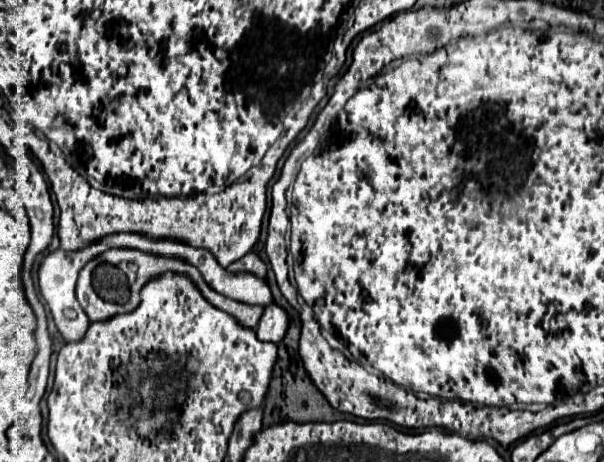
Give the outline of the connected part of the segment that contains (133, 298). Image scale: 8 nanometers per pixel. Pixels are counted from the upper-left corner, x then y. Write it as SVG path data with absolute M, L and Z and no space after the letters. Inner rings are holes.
M135 249L105 251L97 259L89 261L81 269L81 273L79 273L77 299L79 299L79 303L81 303L81 307L87 313L91 323L95 323L95 321L109 321L111 317L115 317L119 313L135 311L139 307L139 291L143 289L143 285L147 285L147 281L151 281L151 277L157 277L159 273L169 273L169 271L171 273L186 274L195 283L199 291L203 291L203 297L207 297L207 301L211 301L211 305L215 305L217 309L223 309L225 313L231 313L235 317L235 321L239 319L239 325L247 325L247 329L253 329L259 323L263 307L239 303L239 301L233 301L233 299L227 299L227 297L215 293L205 283L199 270L190 263L180 259L151 255L151 253L139 253ZM81 285L83 285L83 289L81 289Z

